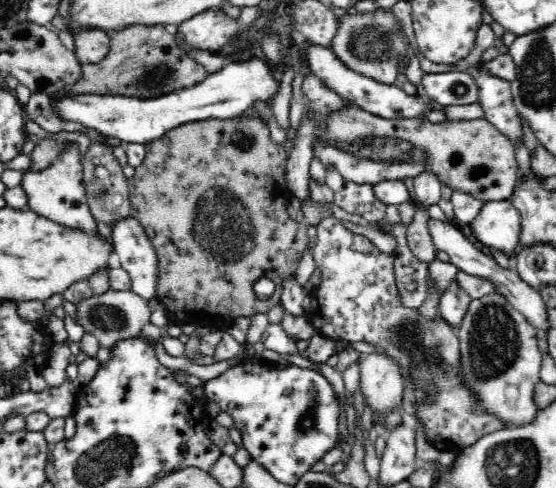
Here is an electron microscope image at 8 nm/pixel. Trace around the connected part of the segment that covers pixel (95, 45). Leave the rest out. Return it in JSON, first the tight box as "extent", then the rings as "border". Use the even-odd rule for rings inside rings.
{"extent":[72,29,111,66],"border":[[[79,29],[72,36],[74,55],[83,66],[100,63],[110,51],[111,41],[103,29]]]}

